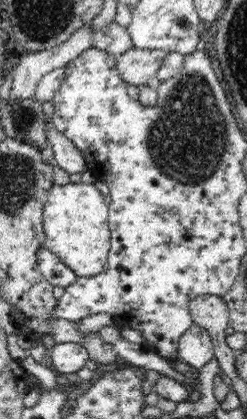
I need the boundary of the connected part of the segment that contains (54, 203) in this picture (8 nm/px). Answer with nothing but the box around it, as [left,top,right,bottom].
[42,183,111,277]

